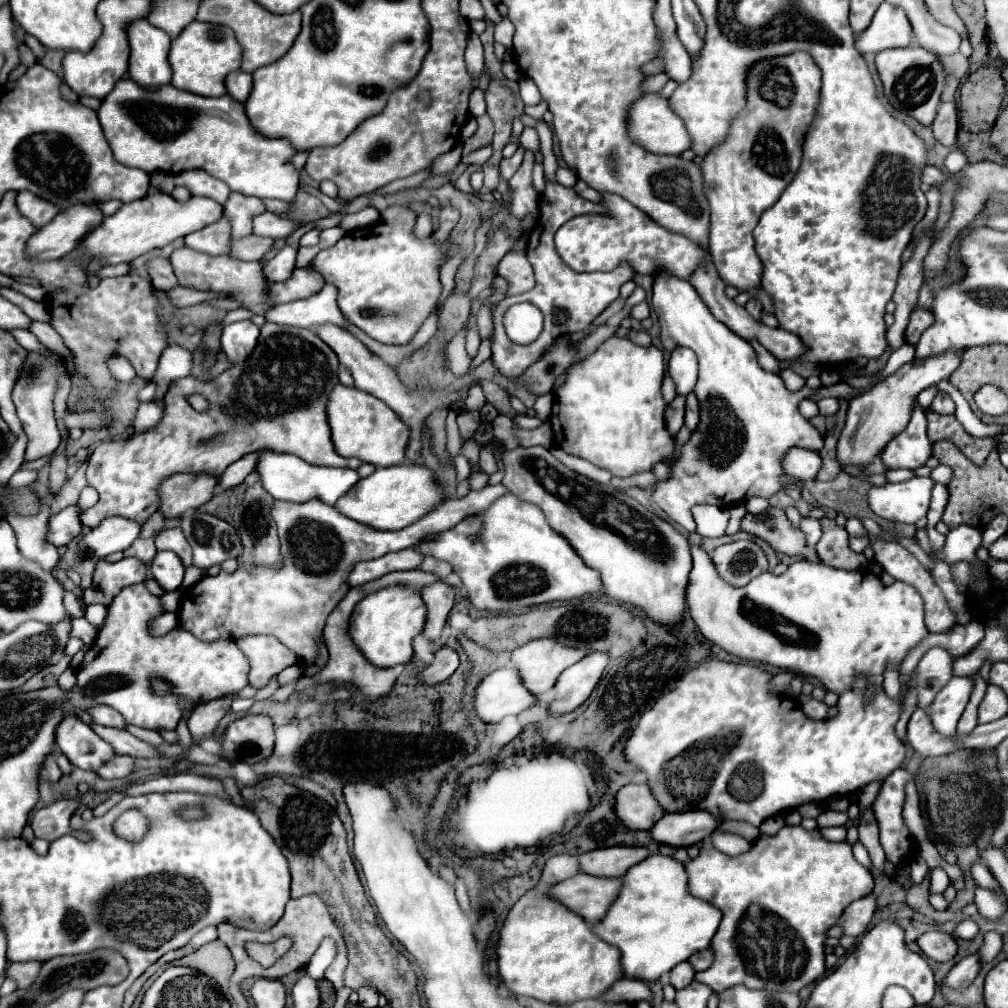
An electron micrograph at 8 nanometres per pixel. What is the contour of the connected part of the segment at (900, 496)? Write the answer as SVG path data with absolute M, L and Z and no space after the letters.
M912 477L902 483L872 487L868 493L870 509L888 521L916 523L926 517L934 481L930 477Z

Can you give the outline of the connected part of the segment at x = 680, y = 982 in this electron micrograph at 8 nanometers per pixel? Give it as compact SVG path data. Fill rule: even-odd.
M680 963L680 965L676 965L670 973L668 973L668 981L676 987L676 989L684 989L688 983L692 983L694 981L694 969L692 969L692 965L690 963Z

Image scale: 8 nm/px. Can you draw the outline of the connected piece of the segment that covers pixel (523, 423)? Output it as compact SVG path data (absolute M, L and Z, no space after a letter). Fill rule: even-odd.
M514 415L514 423L516 423L516 427L520 427L520 429L536 429L538 425L542 425L540 419L528 417L528 415Z

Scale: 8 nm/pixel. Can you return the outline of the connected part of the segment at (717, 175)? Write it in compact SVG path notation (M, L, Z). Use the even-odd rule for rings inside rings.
M798 51L786 57L774 57L764 63L756 63L748 77L748 105L734 119L728 139L706 155L702 163L702 175L704 175L704 191L712 211L710 253L726 285L736 285L738 289L752 289L754 285L760 285L762 263L754 251L752 231L758 223L758 217L768 207L772 207L772 203L778 201L784 187L788 187L788 183L794 179L802 161L804 135L812 125L818 101L820 101L820 69L816 67L816 63L808 53Z

